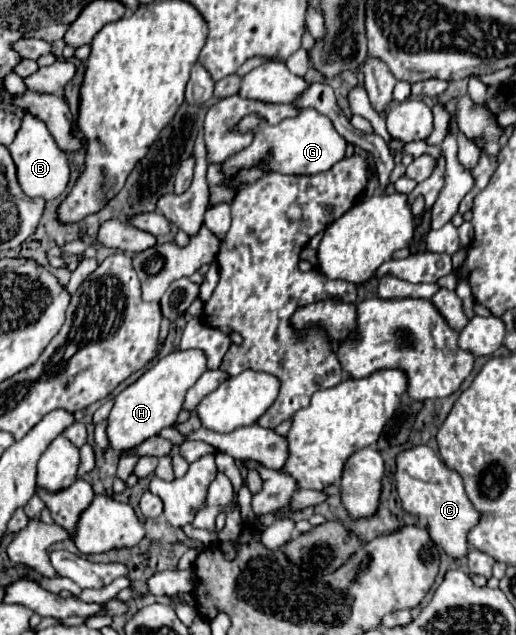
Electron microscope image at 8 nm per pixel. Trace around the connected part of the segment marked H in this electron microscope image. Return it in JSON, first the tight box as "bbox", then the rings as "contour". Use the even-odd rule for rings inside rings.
{"bbox":[106,349,206,451],"contour":[[[198,349],[174,351],[156,361],[138,381],[128,385],[122,393],[114,397],[114,407],[106,421],[106,435],[110,447],[116,451],[126,451],[148,437],[156,437],[164,427],[174,425],[178,413],[182,411],[186,391],[198,381],[206,371],[206,355]]]}

